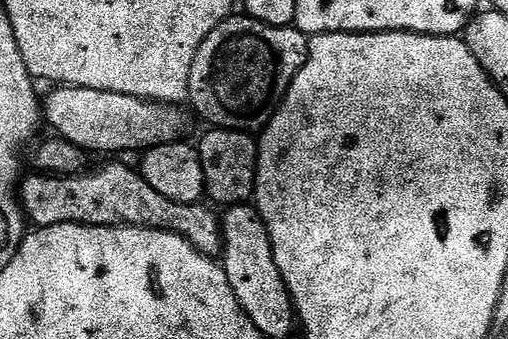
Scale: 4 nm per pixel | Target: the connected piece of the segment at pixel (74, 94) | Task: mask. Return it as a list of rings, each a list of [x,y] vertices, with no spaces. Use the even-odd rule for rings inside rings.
[[[58,87],[44,97],[44,121],[55,129],[59,138],[67,141],[77,149],[91,153],[130,153],[133,149],[147,151],[156,145],[177,142],[183,135],[182,117],[177,108],[166,103],[147,101],[144,97],[131,97],[128,93],[108,93],[99,89],[76,89]]]

